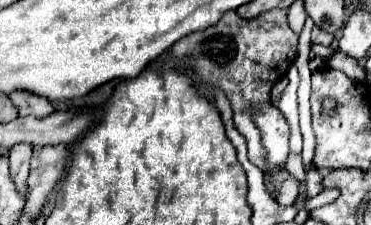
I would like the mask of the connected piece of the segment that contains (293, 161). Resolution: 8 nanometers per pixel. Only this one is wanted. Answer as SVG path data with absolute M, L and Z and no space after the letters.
M290 153L285 164L285 169L290 173L290 175L294 176L302 183L302 201L305 202L308 197L305 193L305 171L301 154L295 155L294 153Z

